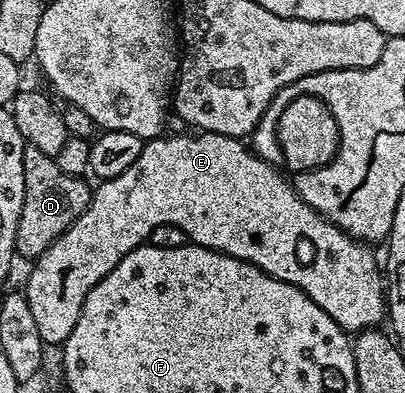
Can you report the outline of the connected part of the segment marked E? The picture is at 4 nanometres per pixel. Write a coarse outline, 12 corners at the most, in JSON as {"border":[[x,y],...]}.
{"border":[[161,134],[31,265],[45,345],[178,226],[298,286],[349,334],[385,319],[365,241],[243,139]]}

